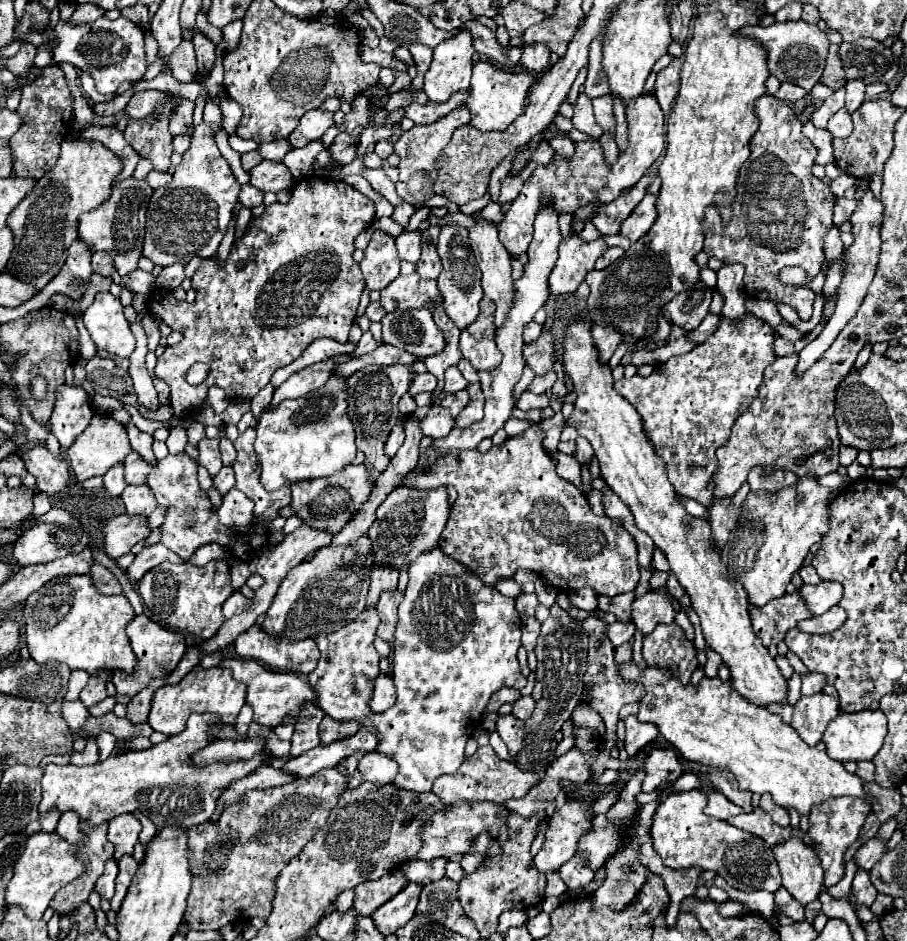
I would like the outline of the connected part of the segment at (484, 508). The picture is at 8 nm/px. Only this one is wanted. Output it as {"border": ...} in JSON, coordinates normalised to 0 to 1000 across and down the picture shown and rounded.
{"border":[[[584,451],[580,459],[558,465],[553,472],[542,474],[538,480],[527,480],[525,476],[520,476],[505,480],[494,478],[490,482],[483,482],[481,476],[472,474],[463,480],[459,497],[445,506],[443,514],[463,521],[496,514],[503,519],[505,531],[497,539],[494,570],[492,558],[484,581],[512,601],[516,601],[538,623],[545,623],[549,614],[564,614],[571,604],[580,604],[591,608],[598,616],[602,616],[617,629],[633,629],[644,623],[650,623],[666,633],[697,629],[706,614],[701,597],[701,574],[684,553],[675,553],[668,546],[657,548],[646,527],[631,512],[613,504],[611,489],[598,472],[600,465],[602,459],[593,451]]]}

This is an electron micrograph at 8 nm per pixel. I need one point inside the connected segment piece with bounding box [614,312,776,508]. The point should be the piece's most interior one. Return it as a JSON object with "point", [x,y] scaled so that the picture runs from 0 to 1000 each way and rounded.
{"point":[759,429]}

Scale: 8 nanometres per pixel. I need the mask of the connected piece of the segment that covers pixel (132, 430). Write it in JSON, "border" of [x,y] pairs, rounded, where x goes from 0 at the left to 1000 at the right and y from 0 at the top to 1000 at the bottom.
{"border":[[[141,448],[139,453],[141,453],[141,465],[143,465],[143,472],[146,472],[148,480],[152,480],[152,482],[159,487],[159,491],[170,493],[170,491],[172,491],[172,485],[170,485],[170,480],[168,480],[168,470],[170,470],[168,461],[154,459],[154,457],[148,453],[148,448]]]}

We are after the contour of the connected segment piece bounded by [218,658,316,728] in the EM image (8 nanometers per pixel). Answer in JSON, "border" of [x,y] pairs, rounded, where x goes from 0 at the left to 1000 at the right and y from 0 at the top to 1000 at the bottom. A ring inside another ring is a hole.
{"border":[[[245,699],[240,710],[256,712],[258,723],[265,723],[265,725],[269,725],[273,729],[271,748],[280,752],[280,767],[284,767],[289,772],[302,774],[302,772],[313,767],[313,761],[329,763],[331,750],[337,744],[348,746],[348,738],[344,735],[340,725],[333,723],[329,716],[322,716],[322,714],[300,714],[300,712],[291,710],[289,706],[284,706],[282,701],[269,701],[269,699]]]}

